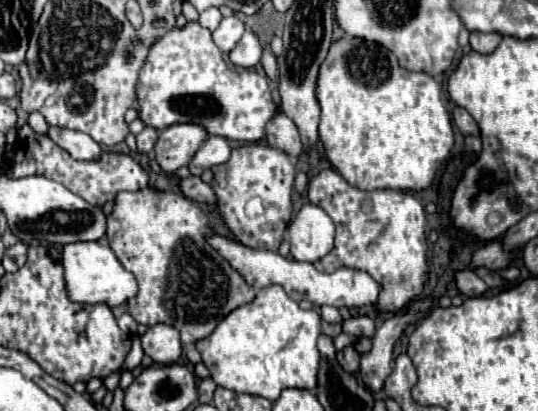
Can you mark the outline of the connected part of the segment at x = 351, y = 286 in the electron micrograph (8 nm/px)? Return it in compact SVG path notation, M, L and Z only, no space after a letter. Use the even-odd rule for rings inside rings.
M212 234L206 240L256 290L278 284L296 302L310 300L316 306L330 304L330 306L336 306L336 308L342 308L342 306L346 306L346 308L354 308L354 306L356 308L362 308L362 306L372 308L372 306L378 304L378 294L382 292L382 286L368 272L354 270L354 268L338 268L332 274L322 274L310 262L296 262L292 258L282 258L278 252L248 248L248 246L240 244L238 240L222 236L222 234Z

